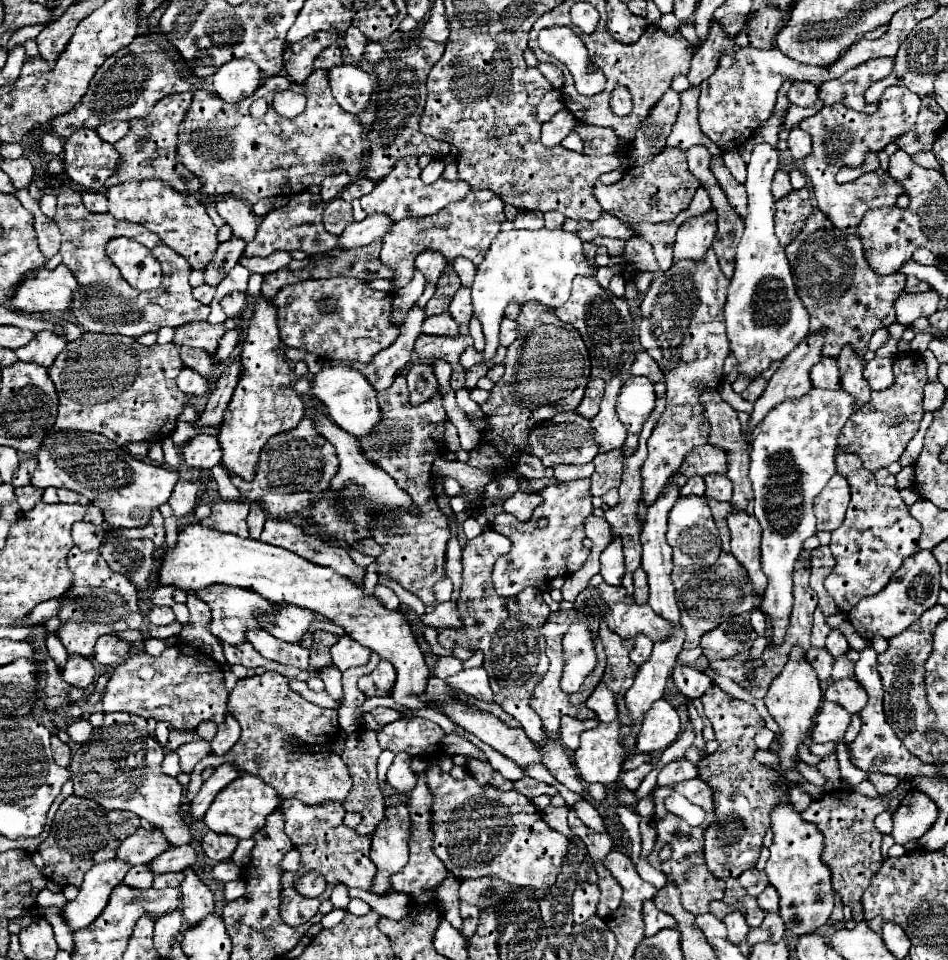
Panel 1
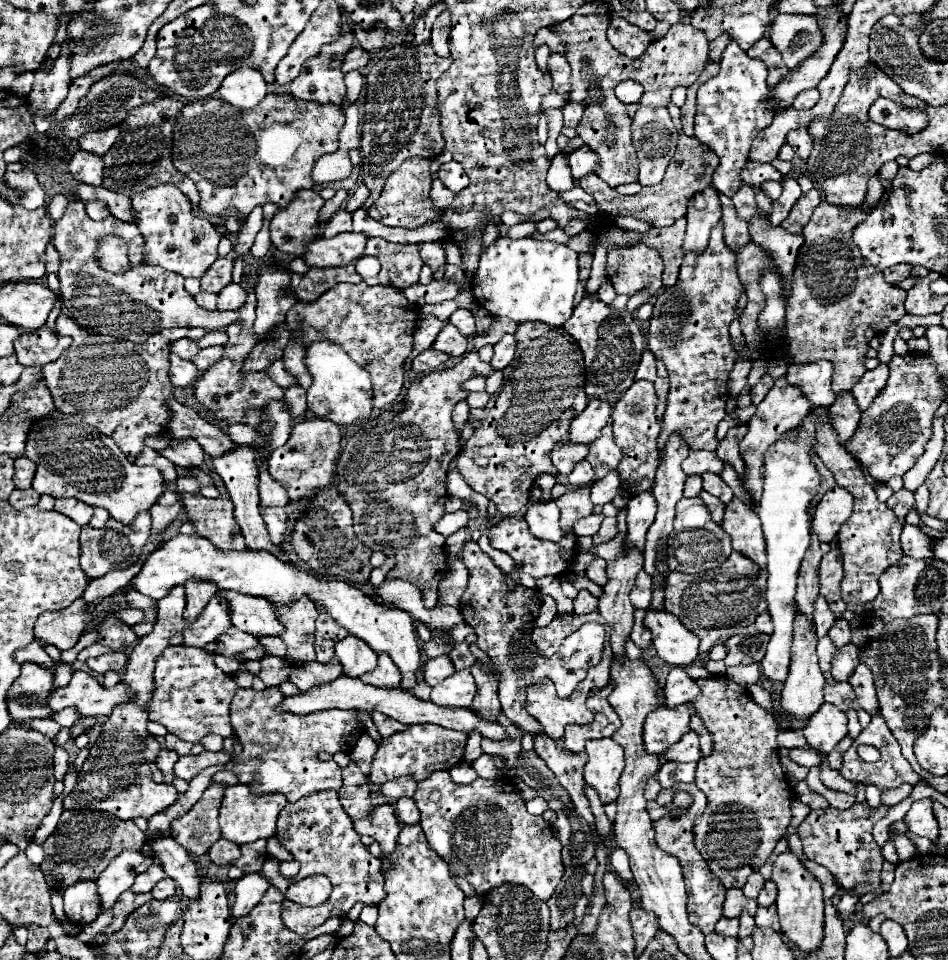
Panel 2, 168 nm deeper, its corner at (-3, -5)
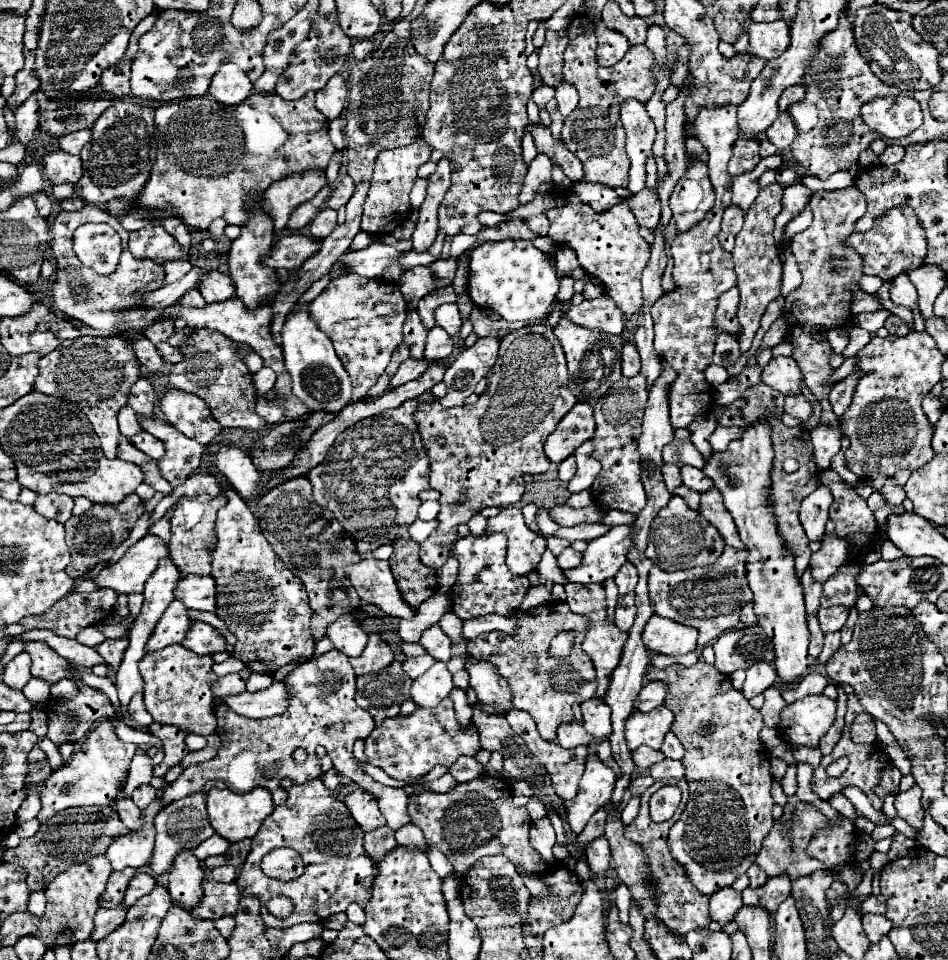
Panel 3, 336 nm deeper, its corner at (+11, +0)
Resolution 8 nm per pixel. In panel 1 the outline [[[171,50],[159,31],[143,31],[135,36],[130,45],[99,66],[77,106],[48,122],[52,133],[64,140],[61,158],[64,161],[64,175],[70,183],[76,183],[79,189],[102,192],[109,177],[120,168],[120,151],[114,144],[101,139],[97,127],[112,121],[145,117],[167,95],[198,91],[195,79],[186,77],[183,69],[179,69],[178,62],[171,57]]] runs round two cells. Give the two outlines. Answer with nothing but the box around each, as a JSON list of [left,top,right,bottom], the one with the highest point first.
[[48,31,198,140],[61,128,121,192]]

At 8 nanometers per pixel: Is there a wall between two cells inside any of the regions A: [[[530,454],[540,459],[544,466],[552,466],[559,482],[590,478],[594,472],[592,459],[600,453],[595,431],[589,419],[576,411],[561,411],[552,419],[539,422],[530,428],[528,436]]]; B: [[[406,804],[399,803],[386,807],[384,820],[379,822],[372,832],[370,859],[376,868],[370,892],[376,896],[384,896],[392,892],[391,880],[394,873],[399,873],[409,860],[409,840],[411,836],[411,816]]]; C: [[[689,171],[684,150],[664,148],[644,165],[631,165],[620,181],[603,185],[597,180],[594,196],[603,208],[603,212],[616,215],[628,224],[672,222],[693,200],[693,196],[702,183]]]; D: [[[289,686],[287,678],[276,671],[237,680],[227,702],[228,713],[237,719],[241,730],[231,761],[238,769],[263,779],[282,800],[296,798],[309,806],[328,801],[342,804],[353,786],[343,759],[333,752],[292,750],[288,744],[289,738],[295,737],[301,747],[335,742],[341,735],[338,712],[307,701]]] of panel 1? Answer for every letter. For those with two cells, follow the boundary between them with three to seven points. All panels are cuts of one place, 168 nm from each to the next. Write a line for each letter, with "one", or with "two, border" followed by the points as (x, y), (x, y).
A: two, border (591, 462), (583, 464), (557, 463), (552, 466)
B: one
C: one
D: one

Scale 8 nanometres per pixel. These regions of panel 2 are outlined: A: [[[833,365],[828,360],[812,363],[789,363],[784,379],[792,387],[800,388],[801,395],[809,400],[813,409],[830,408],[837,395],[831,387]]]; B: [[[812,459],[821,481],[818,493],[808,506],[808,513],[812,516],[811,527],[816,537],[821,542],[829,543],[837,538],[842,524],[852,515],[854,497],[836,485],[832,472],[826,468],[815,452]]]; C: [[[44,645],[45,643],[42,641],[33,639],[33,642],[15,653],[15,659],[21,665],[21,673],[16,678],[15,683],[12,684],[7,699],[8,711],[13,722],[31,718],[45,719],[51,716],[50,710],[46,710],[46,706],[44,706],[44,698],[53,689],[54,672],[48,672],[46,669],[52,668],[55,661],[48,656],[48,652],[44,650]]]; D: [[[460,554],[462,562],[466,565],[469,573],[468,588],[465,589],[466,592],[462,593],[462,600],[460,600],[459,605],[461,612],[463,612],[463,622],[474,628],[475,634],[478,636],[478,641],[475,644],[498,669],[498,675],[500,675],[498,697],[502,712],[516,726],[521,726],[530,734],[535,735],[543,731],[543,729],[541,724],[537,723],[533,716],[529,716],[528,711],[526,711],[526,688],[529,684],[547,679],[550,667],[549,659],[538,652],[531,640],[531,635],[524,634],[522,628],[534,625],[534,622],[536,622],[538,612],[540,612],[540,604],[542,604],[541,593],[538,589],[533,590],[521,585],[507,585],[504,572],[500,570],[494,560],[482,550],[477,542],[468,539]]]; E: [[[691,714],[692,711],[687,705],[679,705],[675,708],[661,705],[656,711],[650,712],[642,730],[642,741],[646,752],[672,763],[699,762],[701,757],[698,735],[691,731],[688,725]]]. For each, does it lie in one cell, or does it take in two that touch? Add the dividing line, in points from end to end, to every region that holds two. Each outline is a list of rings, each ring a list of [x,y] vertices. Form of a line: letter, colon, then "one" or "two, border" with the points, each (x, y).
A: one
B: two, border (837, 485), (828, 489), (821, 496), (812, 516)
C: two, border (20, 664), (24, 661), (32, 661), (46, 668)
D: one
E: two, border (690, 731), (677, 742), (670, 745), (662, 753), (662, 757)

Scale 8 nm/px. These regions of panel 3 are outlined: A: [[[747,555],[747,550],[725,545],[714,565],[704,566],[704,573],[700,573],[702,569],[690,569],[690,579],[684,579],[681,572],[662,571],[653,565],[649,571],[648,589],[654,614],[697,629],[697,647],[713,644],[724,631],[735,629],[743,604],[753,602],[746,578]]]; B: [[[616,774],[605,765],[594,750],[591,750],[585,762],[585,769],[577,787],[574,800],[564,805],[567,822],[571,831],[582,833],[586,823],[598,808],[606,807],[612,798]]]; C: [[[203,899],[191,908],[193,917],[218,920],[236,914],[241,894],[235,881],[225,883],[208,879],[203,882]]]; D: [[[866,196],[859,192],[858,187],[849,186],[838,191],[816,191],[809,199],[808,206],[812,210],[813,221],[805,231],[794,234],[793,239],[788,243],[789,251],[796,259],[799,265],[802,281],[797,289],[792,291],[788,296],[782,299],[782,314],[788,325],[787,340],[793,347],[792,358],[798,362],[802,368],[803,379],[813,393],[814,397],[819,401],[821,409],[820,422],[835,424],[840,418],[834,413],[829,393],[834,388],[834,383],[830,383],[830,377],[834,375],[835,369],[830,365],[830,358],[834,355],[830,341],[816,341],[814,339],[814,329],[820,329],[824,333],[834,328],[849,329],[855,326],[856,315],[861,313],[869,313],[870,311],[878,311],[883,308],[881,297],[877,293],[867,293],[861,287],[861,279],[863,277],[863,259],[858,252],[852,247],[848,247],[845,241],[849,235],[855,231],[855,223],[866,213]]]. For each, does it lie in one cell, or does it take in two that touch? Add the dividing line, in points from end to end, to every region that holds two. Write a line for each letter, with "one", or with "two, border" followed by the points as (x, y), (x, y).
A: one
B: one
C: one
D: one

